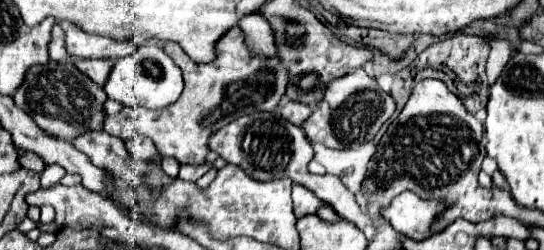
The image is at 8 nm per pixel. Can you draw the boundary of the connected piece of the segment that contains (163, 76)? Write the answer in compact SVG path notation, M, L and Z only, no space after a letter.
M138 46L134 54L120 58L112 72L110 78L104 86L104 92L108 98L122 102L124 106L136 108L144 106L150 110L160 110L162 106L170 106L176 102L182 94L182 72L174 66L174 62L162 52L158 46Z

